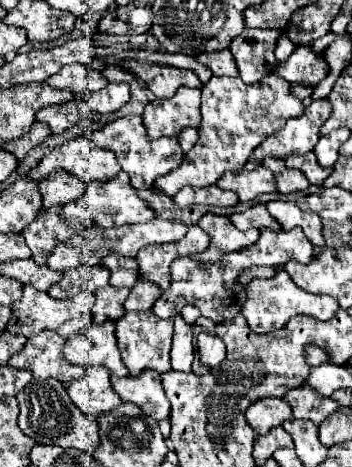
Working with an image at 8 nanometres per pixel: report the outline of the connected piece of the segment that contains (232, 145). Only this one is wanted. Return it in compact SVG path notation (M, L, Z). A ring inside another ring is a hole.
M267 73L261 81L251 85L245 85L239 77L211 77L211 81L201 89L203 119L199 127L199 141L185 155L185 163L181 163L181 167L157 177L155 187L173 197L185 185L207 187L213 185L225 171L241 169L257 143L279 131L289 117L303 115L303 101L293 95L291 87L293 83L285 81L277 73Z

